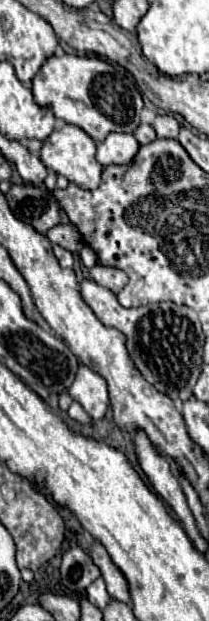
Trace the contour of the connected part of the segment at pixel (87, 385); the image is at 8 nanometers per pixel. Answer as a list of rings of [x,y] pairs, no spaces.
[[[80,362],[76,378],[70,386],[70,396],[78,400],[84,410],[90,414],[90,418],[102,418],[106,408],[108,408],[108,384],[104,376],[88,368],[86,364]]]

